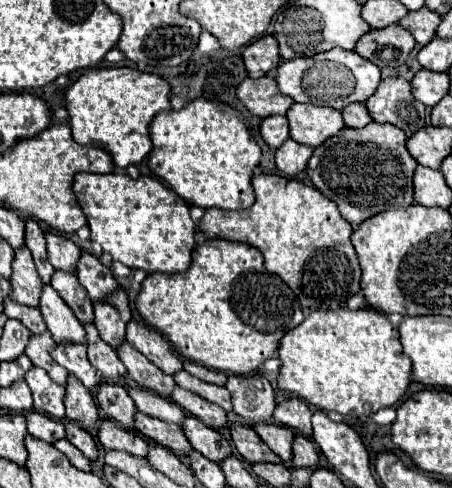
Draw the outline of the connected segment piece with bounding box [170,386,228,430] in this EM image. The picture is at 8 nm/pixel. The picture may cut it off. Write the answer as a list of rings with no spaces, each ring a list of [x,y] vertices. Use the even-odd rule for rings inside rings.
[[[180,386],[172,392],[170,398],[178,406],[182,406],[188,414],[192,414],[194,418],[202,420],[206,426],[212,426],[216,430],[228,426],[228,416],[220,406],[216,406],[216,404],[212,404],[212,402],[208,402],[208,400],[204,400],[204,398],[184,390],[184,388],[180,388]]]

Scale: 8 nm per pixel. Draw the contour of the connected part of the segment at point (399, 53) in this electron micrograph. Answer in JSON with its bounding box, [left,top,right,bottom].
[354,24,416,68]

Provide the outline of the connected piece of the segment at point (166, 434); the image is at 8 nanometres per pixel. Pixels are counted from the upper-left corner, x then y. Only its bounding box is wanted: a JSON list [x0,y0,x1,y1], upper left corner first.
[136,412,192,456]

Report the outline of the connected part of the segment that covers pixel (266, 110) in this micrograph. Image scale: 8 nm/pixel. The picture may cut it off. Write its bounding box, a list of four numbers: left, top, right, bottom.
[236,76,294,118]

